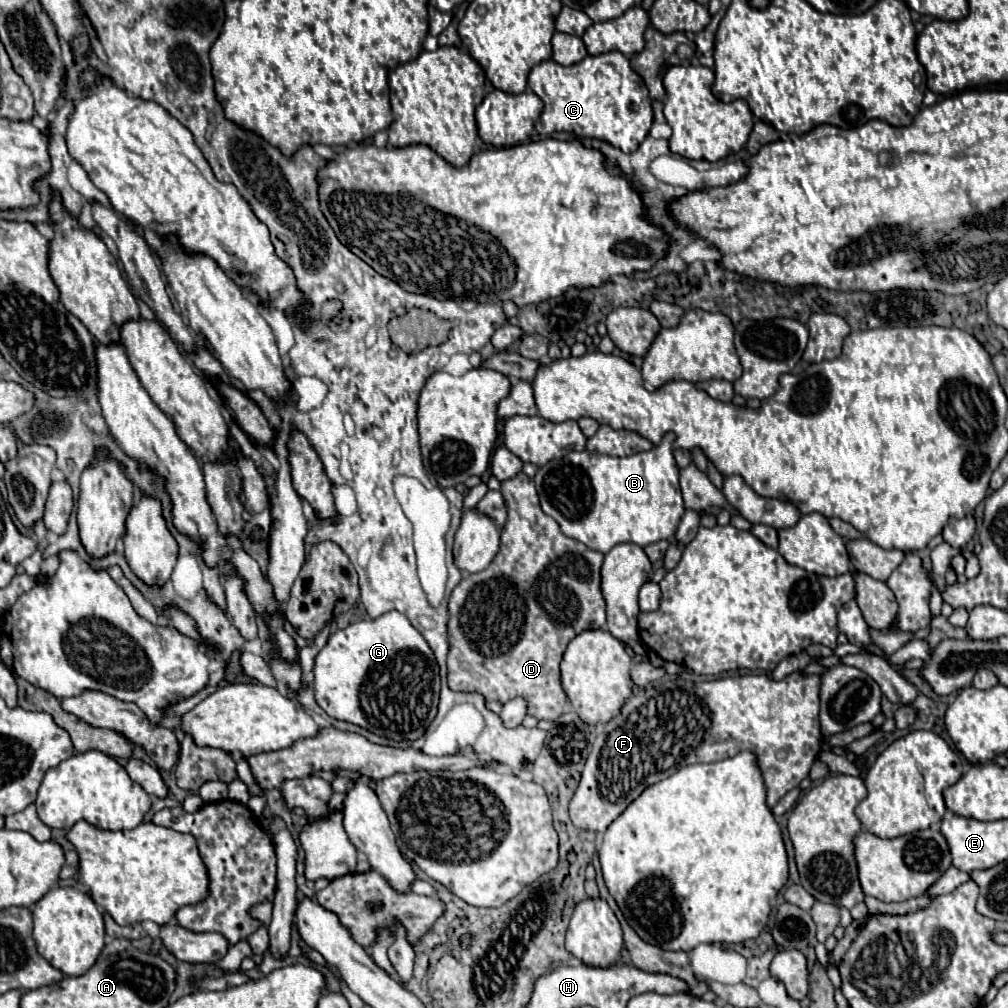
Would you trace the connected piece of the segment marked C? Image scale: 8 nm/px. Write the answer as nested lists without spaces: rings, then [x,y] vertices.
[[[622,52],[586,56],[582,62],[572,66],[560,66],[554,60],[540,62],[530,70],[528,86],[544,102],[542,116],[535,124],[535,129],[541,137],[547,137],[552,132],[569,132],[582,138],[606,140],[612,146],[618,146],[622,152],[634,152],[650,132],[653,109],[648,88],[644,86],[644,80],[630,68],[630,58]]]

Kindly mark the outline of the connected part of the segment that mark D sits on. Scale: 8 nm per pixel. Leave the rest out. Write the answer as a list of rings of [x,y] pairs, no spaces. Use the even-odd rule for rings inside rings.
[[[524,472],[502,482],[502,494],[508,506],[508,520],[502,528],[498,554],[486,570],[466,574],[448,600],[448,686],[460,692],[480,692],[486,700],[498,702],[522,696],[528,700],[528,714],[538,720],[556,720],[566,706],[558,666],[568,642],[586,628],[606,626],[606,602],[600,592],[600,566],[604,554],[588,550],[582,542],[560,532],[556,520],[542,512],[534,482]]]

